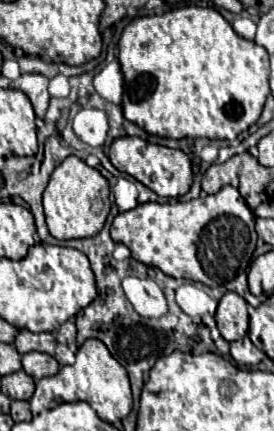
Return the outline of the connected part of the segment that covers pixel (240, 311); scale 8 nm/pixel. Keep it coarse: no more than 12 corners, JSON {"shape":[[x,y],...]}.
{"shape":[[235,292],[219,300],[215,320],[227,342],[249,330],[247,302]]}

